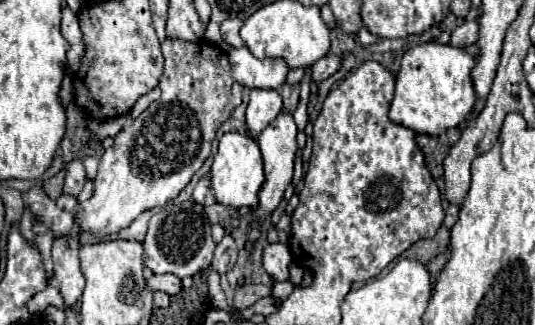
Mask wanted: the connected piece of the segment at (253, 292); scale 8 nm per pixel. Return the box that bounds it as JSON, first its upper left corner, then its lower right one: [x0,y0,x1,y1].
[232,283,270,309]

